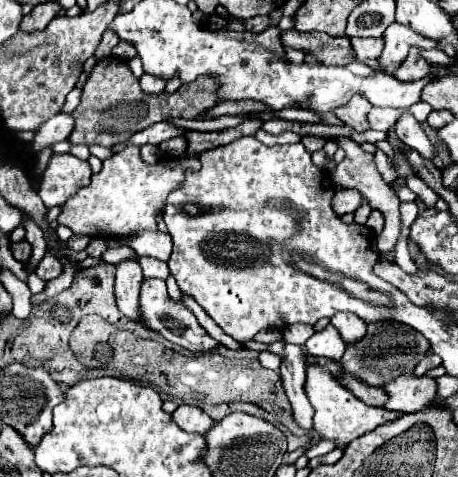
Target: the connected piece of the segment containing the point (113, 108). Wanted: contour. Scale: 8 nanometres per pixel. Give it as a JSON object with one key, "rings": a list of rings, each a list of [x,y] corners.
{"rings":[[[109,57],[99,59],[93,67],[81,95],[79,107],[73,111],[75,129],[69,135],[71,143],[83,145],[103,145],[113,147],[117,143],[129,141],[129,137],[157,121],[165,121],[171,117],[183,119],[199,119],[203,113],[213,109],[221,99],[217,99],[217,81],[211,75],[197,77],[193,83],[183,83],[175,93],[151,95],[139,87],[139,79],[131,73],[131,67],[125,59]]]}

